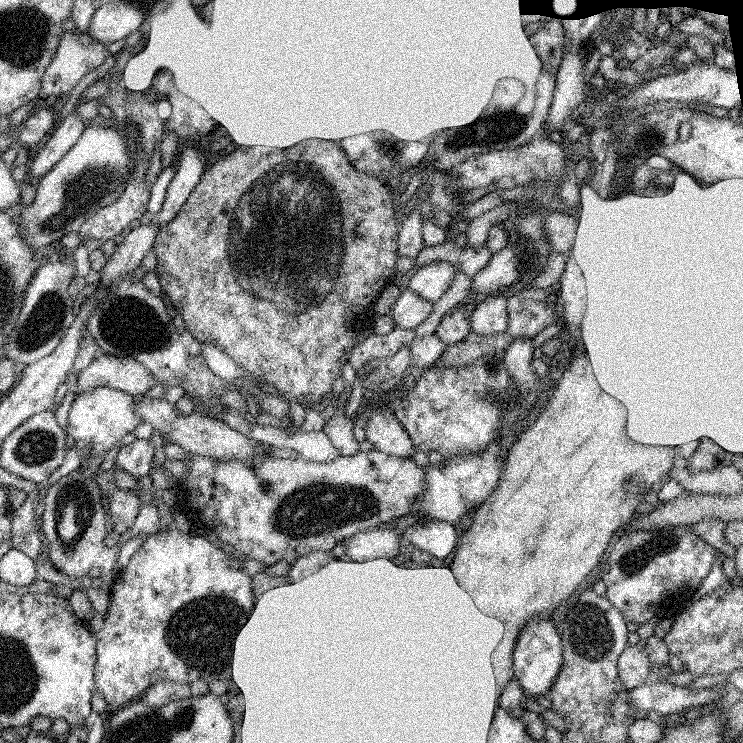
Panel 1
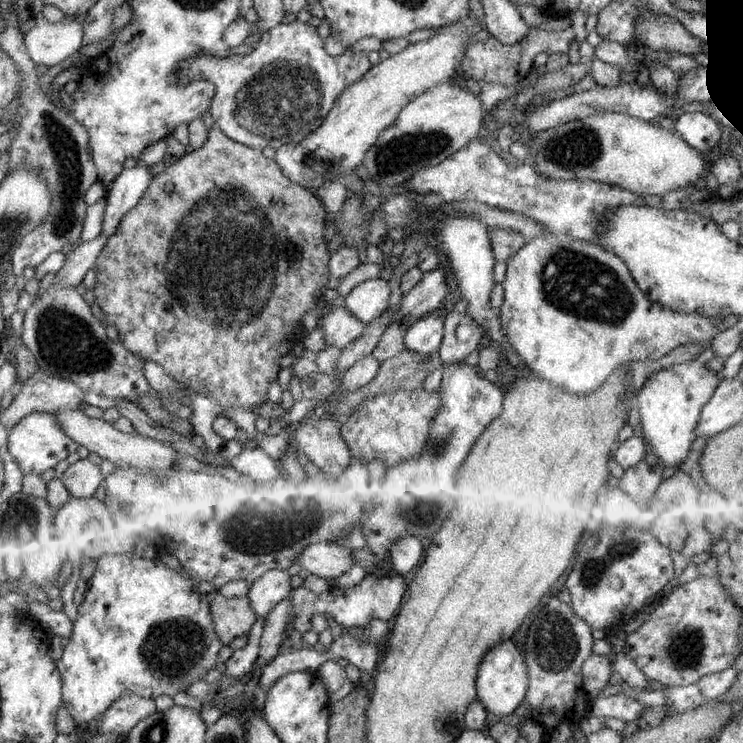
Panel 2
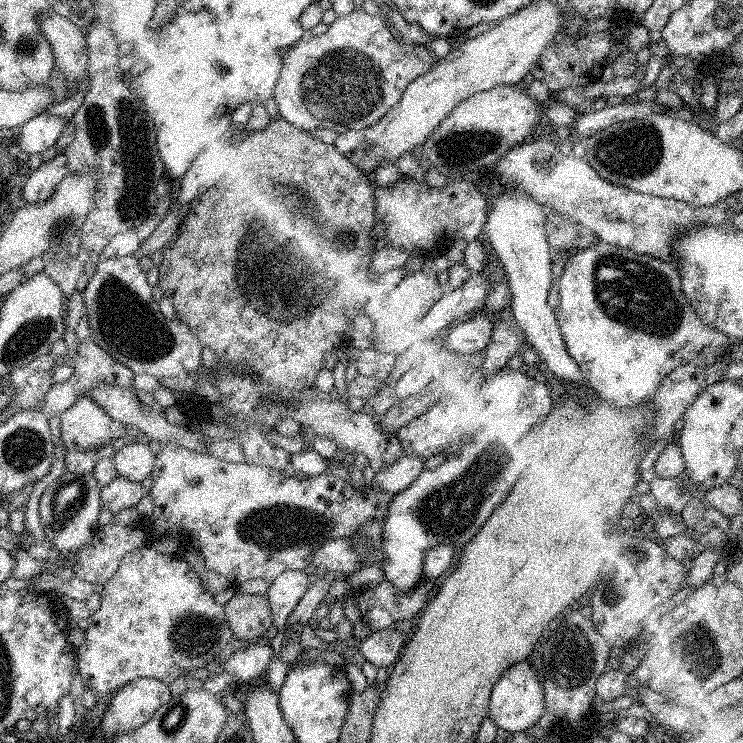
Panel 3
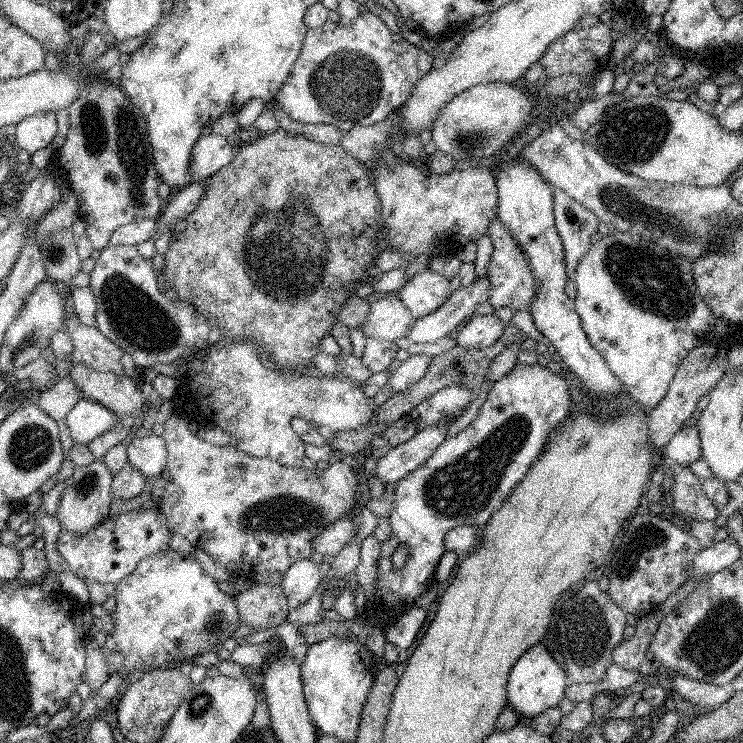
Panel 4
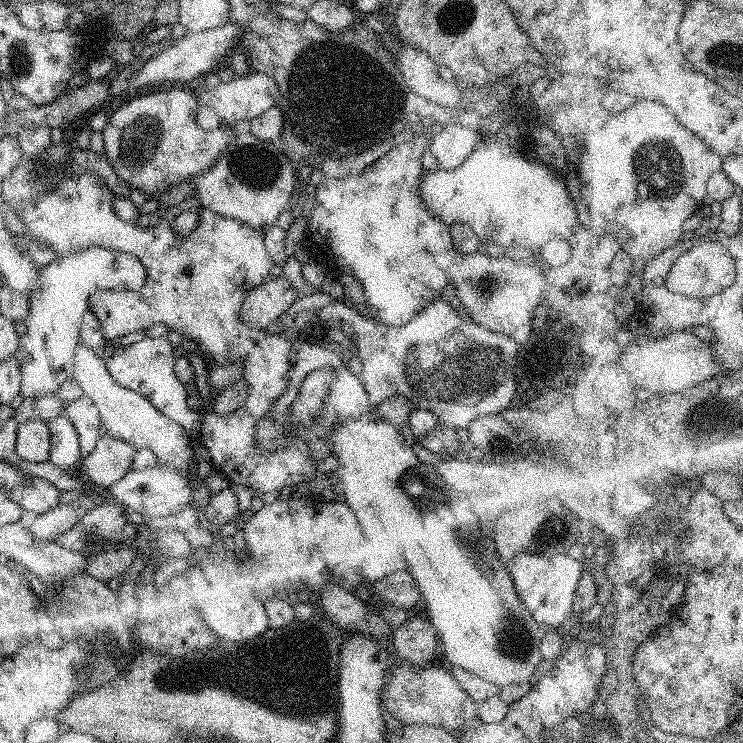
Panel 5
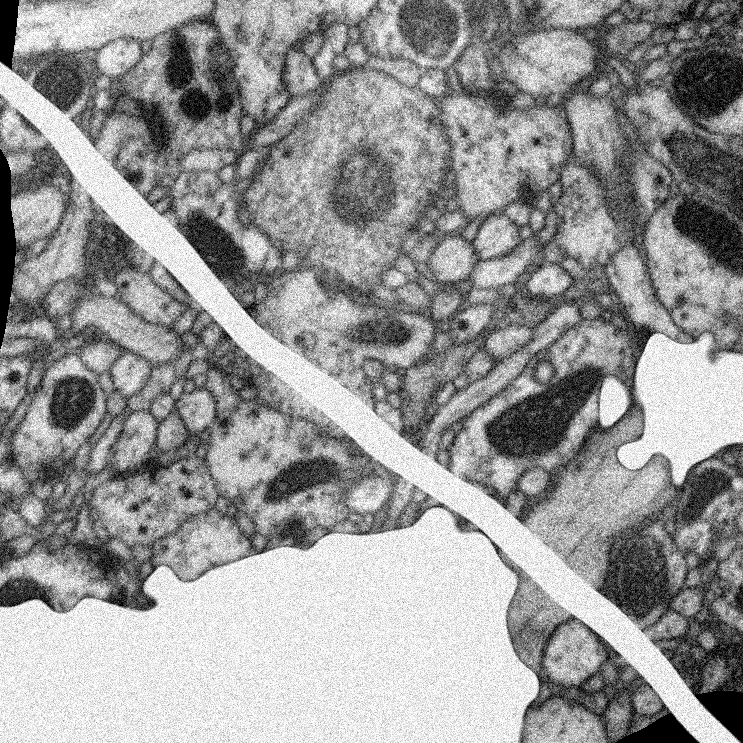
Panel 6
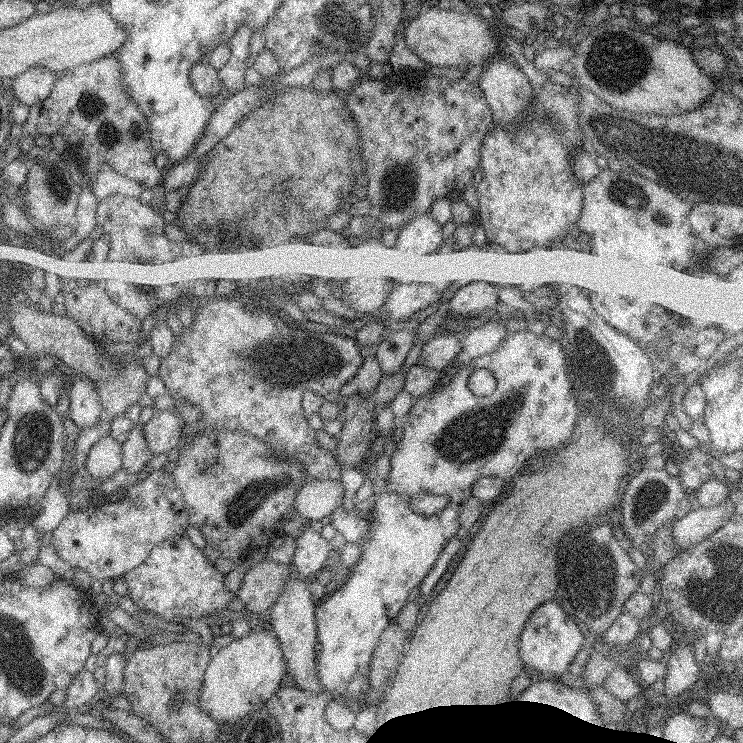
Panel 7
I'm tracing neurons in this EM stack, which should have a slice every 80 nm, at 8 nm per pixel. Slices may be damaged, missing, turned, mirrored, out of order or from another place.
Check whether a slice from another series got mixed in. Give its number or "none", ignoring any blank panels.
5

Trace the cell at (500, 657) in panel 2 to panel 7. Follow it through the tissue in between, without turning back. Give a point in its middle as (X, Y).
(552, 638)

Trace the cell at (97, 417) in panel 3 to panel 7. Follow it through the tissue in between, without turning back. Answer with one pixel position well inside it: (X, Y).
(85, 403)

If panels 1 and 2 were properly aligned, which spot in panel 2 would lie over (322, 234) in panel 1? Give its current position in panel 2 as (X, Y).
(257, 252)

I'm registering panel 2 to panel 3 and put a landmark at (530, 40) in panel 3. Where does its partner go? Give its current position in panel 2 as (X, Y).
(462, 42)

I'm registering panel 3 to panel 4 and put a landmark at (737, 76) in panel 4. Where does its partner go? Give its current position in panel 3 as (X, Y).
(733, 96)

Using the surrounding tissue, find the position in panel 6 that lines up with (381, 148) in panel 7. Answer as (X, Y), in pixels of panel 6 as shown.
(461, 155)

